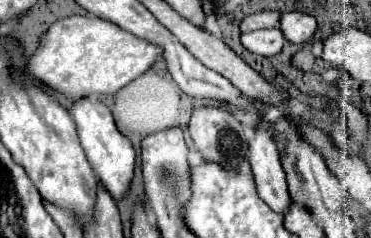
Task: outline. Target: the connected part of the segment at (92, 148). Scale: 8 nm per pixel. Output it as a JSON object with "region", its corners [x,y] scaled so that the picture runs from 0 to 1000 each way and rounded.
{"region":[[[245,408],[208,416],[186,450],[186,475],[191,475],[197,508],[202,508],[218,618],[229,626],[229,651],[235,651],[245,702],[256,710],[256,735],[267,744],[278,786],[288,786],[288,803],[299,803],[299,819],[310,836],[326,836],[326,819],[342,803],[342,786],[348,786],[348,769],[358,752],[364,634],[353,618],[353,592],[315,550],[294,450],[283,433],[272,433],[272,424],[261,424],[261,416],[245,416]]]}

